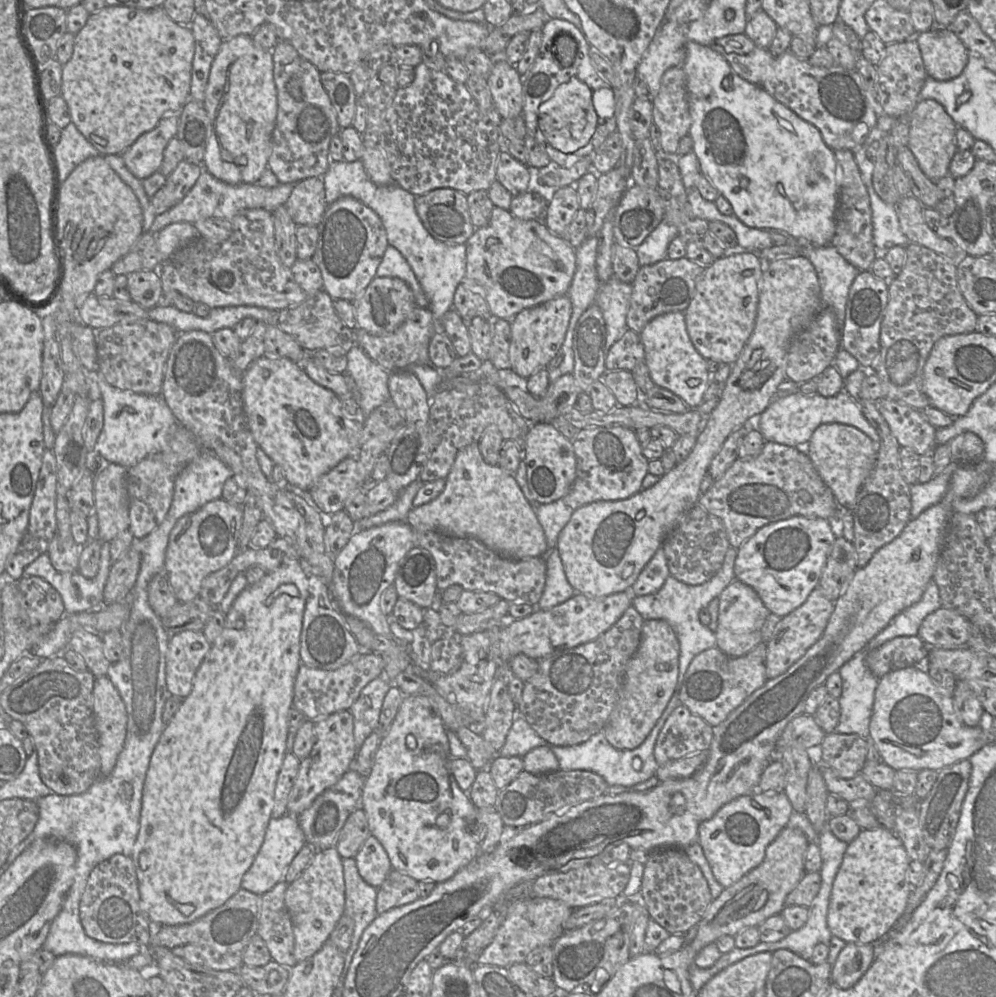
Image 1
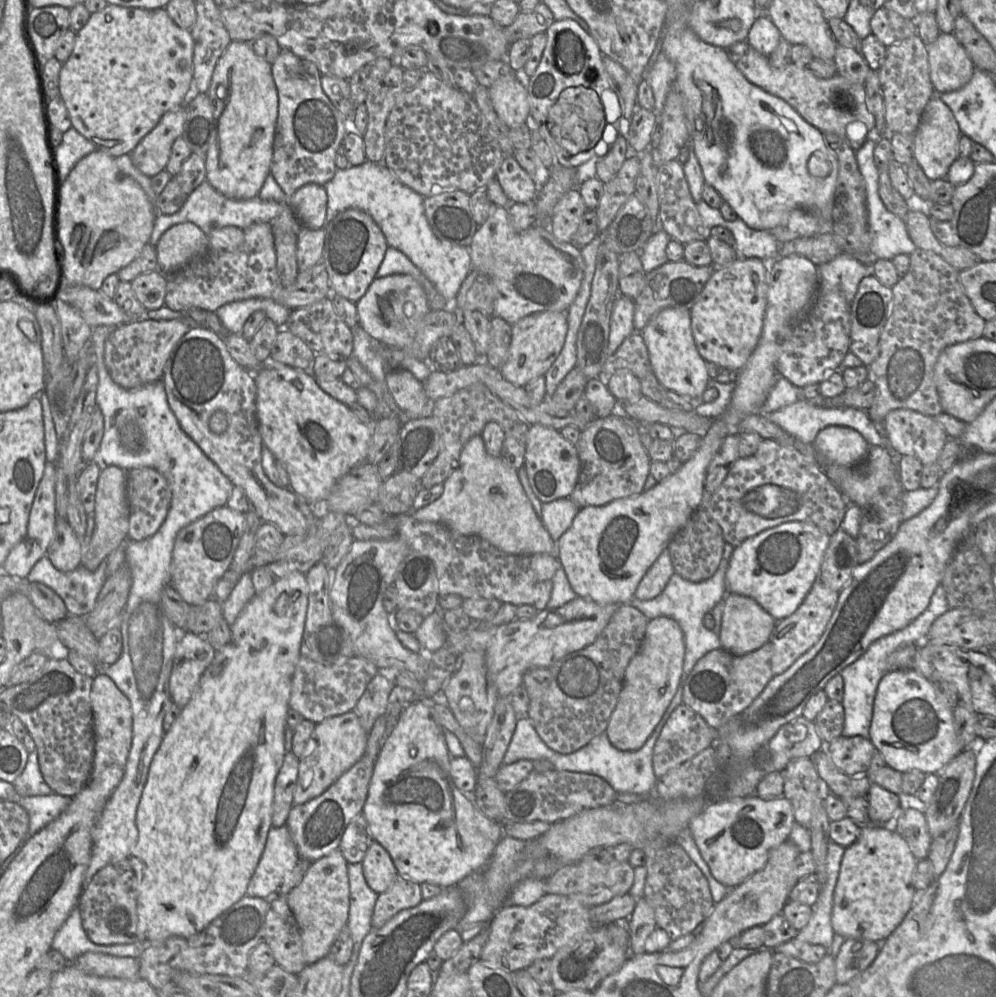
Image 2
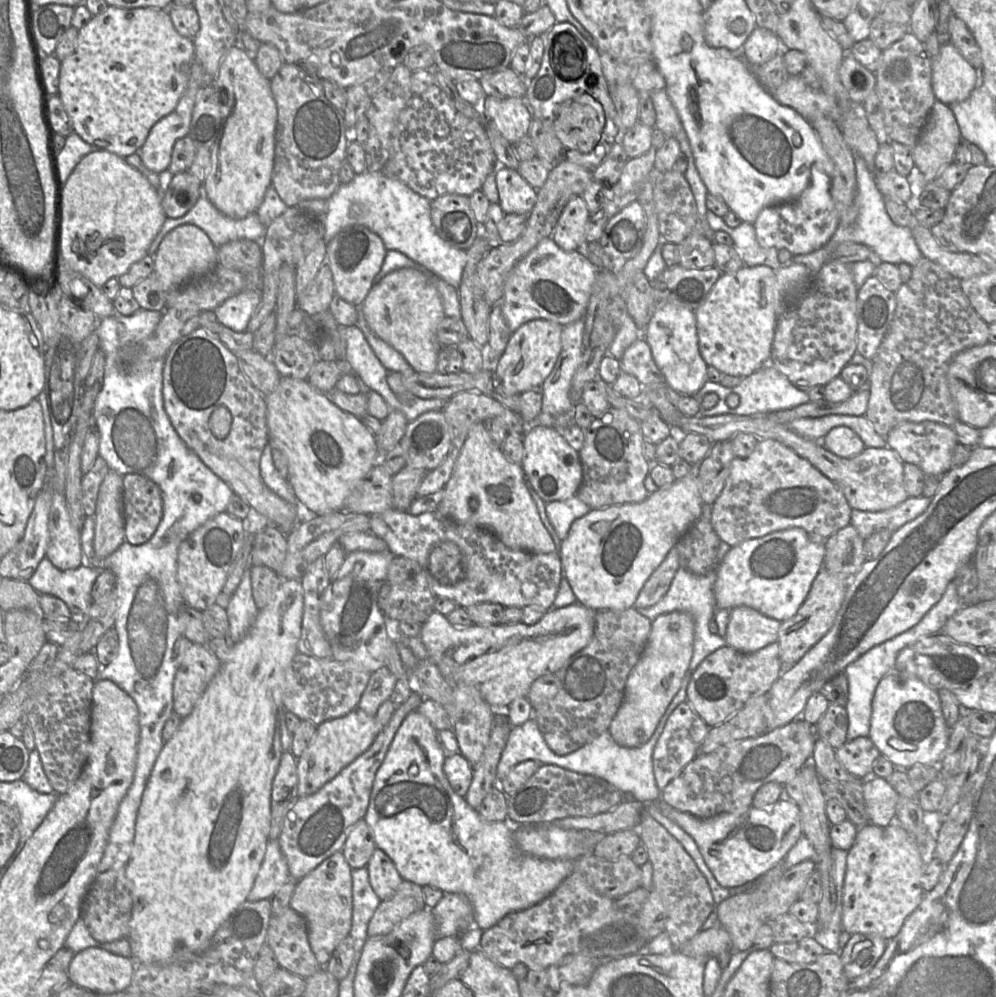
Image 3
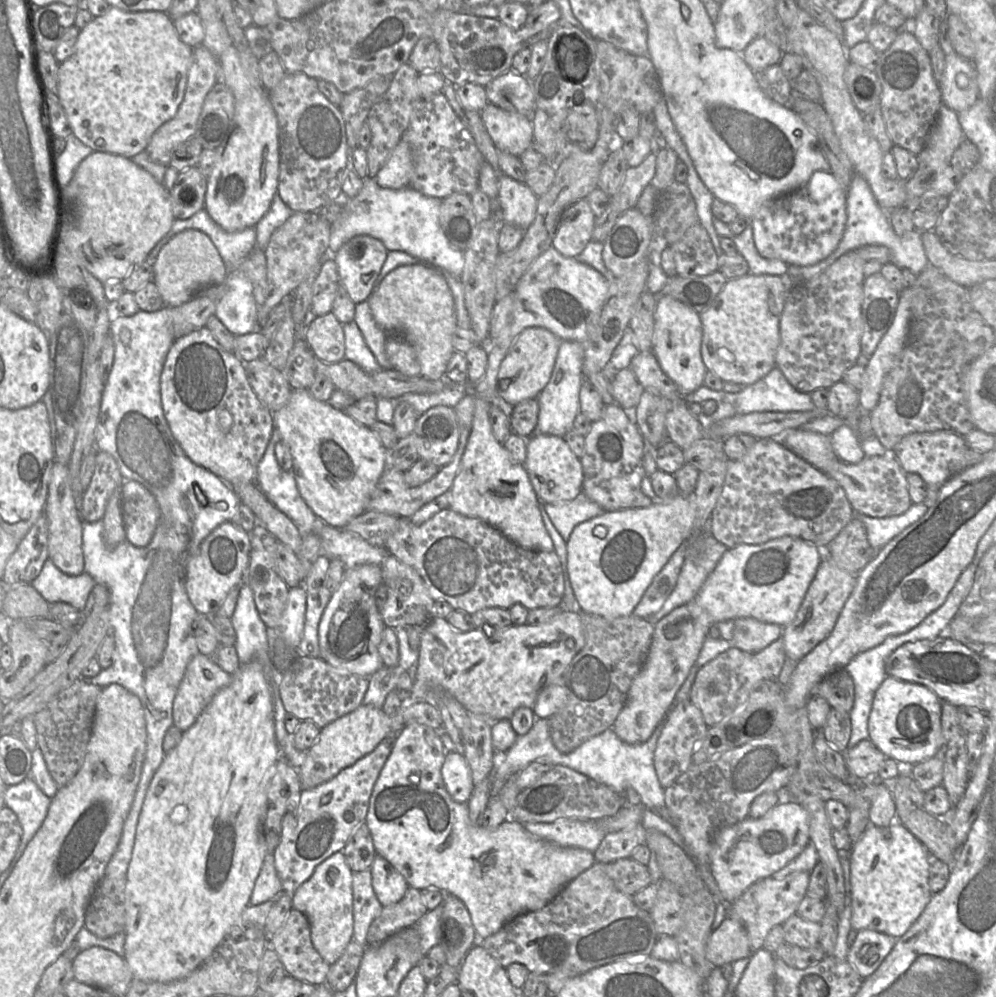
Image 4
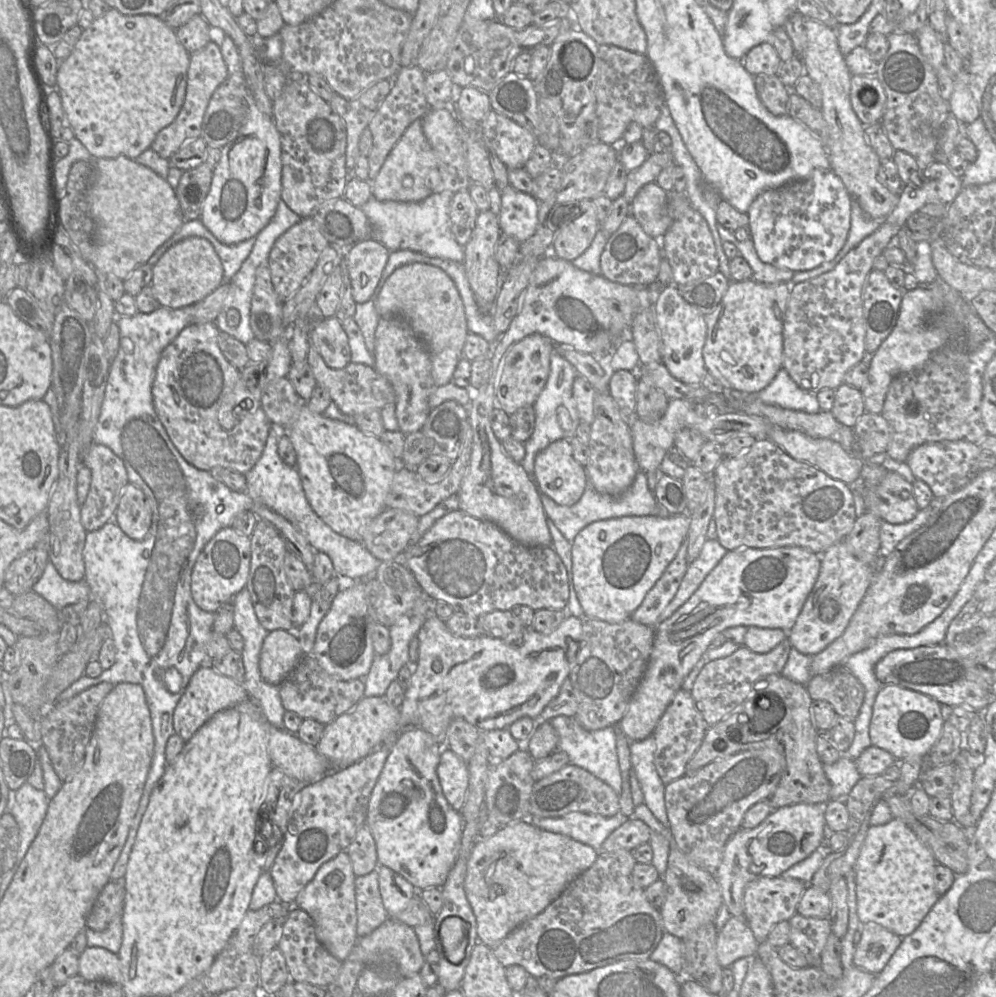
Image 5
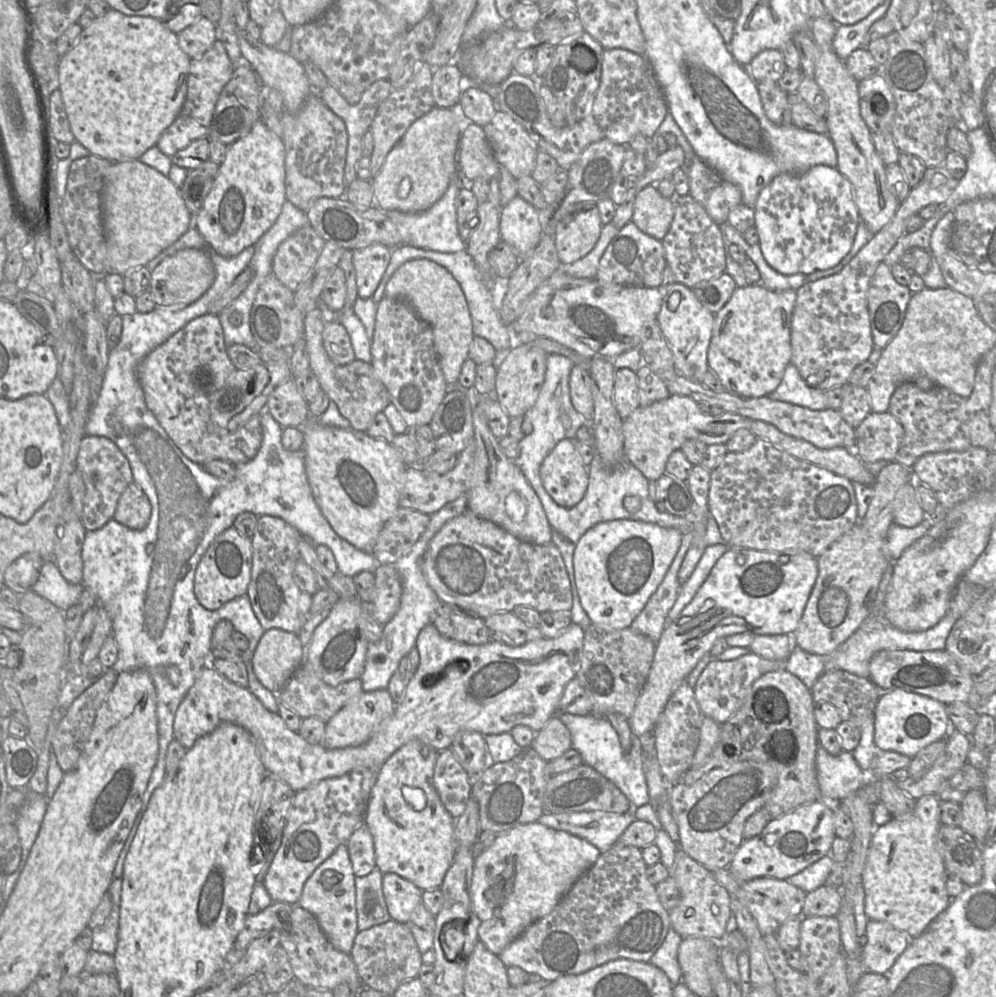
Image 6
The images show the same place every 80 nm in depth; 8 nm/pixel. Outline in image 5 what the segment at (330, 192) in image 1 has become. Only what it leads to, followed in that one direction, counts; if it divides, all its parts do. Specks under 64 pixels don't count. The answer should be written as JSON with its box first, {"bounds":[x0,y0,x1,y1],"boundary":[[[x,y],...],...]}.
{"bounds":[361,191,464,262],"boundary":[[[451,191],[432,193],[420,202],[379,201],[372,195],[372,197],[361,206],[361,209],[371,223],[371,239],[382,243],[389,251],[412,250],[431,257],[464,262],[464,247],[457,243],[451,230],[450,205],[453,195],[454,193]]]}

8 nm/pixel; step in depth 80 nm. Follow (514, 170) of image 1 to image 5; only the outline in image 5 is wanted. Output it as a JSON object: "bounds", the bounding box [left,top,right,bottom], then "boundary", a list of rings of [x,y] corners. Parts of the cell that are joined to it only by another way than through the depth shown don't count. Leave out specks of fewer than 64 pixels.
{"bounds":[498,185,539,243],"boundary":[[[511,185],[501,190],[501,210],[498,222],[501,233],[515,238],[519,243],[529,239],[536,231],[538,224],[539,201],[531,194],[514,189]]]}

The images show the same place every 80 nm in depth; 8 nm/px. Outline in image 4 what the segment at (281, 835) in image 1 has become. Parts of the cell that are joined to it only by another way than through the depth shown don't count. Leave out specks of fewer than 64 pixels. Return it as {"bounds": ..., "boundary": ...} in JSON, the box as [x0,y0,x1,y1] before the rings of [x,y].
{"bounds":[250,853,282,905],"boundary":[[[274,853],[265,855],[263,865],[250,896],[250,905],[259,905],[274,900],[282,892],[282,882],[276,872]]]}

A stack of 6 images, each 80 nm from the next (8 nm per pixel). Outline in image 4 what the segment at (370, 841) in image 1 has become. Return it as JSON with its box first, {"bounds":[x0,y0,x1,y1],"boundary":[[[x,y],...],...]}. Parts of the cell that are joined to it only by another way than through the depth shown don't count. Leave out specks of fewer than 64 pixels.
{"bounds":[370,855,409,907],"boundary":[[[376,855],[370,867],[372,886],[383,907],[400,901],[409,885],[400,872],[380,855]]]}

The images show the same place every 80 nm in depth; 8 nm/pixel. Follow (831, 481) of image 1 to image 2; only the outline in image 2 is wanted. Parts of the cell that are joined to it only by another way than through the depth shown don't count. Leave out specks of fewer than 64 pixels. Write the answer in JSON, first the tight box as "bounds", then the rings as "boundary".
{"bounds":[813,426,870,467],"boundary":[[[828,426],[817,434],[813,446],[823,465],[838,464],[856,467],[864,464],[870,445],[855,429],[848,426]]]}

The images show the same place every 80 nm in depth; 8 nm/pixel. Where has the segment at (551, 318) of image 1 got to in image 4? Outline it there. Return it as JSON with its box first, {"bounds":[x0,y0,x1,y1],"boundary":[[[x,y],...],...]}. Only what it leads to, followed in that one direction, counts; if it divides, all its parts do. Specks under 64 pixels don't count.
{"bounds":[497,328,561,406],"boundary":[[[525,328],[514,340],[500,365],[497,375],[498,395],[511,406],[537,398],[551,377],[560,343],[561,340],[546,328]]]}

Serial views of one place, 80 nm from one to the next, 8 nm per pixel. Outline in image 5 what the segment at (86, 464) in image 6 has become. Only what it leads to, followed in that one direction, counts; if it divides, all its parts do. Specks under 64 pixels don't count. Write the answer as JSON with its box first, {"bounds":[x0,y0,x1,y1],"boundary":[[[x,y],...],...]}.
{"bounds":[80,443,129,532],"boundary":[[[93,443],[82,454],[82,464],[91,470],[89,491],[80,506],[81,523],[88,532],[99,529],[114,518],[121,494],[129,481],[123,461],[105,445]]]}

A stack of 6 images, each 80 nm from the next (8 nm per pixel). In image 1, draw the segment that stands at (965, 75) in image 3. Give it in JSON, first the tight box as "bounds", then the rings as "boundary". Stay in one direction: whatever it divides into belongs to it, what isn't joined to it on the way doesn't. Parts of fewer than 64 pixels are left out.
{"bounds":[914,27,969,81],"boundary":[[[936,27],[914,37],[929,77],[948,81],[965,69],[969,54],[965,44],[950,28]]]}

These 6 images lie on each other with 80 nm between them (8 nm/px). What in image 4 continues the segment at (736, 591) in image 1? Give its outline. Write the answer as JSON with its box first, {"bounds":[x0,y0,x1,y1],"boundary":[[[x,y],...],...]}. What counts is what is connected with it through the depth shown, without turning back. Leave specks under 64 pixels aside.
{"bounds":[732,617,783,653],"boundary":[[[745,617],[734,620],[732,647],[757,653],[782,637],[783,627]]]}

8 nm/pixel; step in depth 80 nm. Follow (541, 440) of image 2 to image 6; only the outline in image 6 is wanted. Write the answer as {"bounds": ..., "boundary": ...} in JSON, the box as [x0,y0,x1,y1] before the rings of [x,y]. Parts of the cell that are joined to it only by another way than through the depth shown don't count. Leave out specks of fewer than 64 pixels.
{"bounds":[540,439,589,508],"boundary":[[[570,439],[559,441],[544,458],[540,478],[559,506],[571,508],[583,499],[589,482],[588,468]]]}

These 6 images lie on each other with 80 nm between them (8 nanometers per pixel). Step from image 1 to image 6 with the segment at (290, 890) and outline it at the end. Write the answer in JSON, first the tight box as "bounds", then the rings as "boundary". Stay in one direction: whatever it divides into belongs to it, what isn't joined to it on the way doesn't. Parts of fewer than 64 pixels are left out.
{"bounds":[298,844,358,954],"boundary":[[[341,844],[307,879],[298,901],[316,918],[334,948],[347,954],[358,933],[355,877],[347,845]]]}

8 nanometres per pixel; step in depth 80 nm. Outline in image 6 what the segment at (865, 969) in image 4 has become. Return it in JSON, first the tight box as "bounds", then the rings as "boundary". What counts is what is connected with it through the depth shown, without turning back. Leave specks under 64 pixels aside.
{"bounds":[859,920,910,975],"boundary":[[[879,920],[867,921],[865,935],[867,943],[861,948],[859,959],[866,971],[884,975],[910,942],[906,932]]]}

